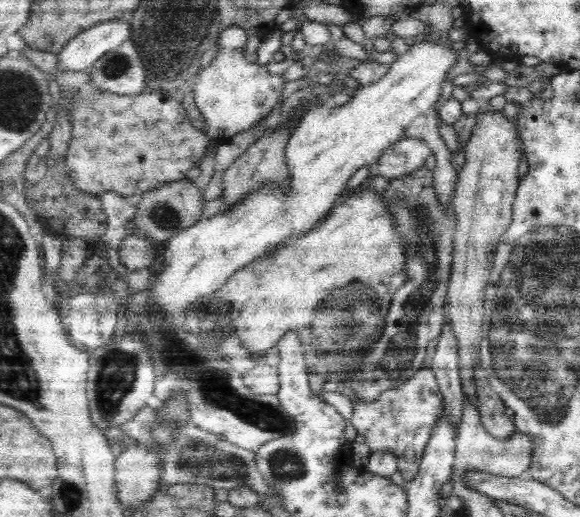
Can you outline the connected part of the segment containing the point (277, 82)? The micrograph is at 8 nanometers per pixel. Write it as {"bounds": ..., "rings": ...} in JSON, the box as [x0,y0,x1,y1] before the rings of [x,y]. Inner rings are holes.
{"bounds":[194,29,286,139],"rings":[[[226,29],[226,31],[222,31],[218,43],[215,43],[216,47],[219,47],[218,55],[209,67],[198,73],[198,81],[196,81],[194,89],[195,103],[206,122],[208,122],[205,133],[212,139],[234,137],[236,133],[244,133],[246,129],[250,129],[252,125],[262,121],[278,105],[278,101],[282,97],[284,85],[286,85],[283,75],[272,75],[272,73],[268,72],[266,66],[261,67],[257,63],[250,63],[246,59],[246,43],[247,35],[243,29]]]}

